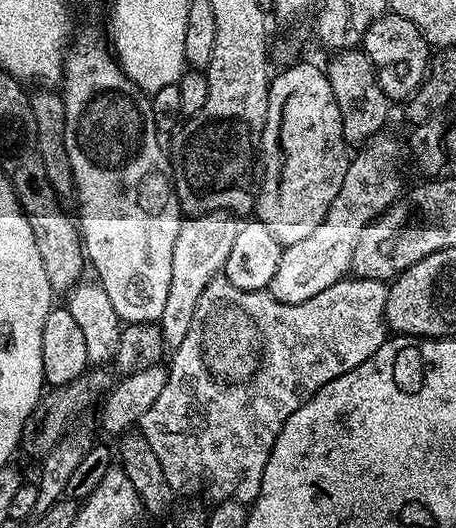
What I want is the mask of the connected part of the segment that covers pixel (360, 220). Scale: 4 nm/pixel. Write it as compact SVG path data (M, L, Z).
M376 137L367 145L359 148L360 153L351 158L347 167L346 177L343 178L341 189L337 197L331 202L326 217L314 233L305 240L295 242L294 245L284 247L282 261L279 263L277 272L268 288L270 295L283 304L302 304L310 297L316 297L330 285L336 284L340 279L345 278L352 268L354 247L358 243L358 237L364 232L368 224L376 218L381 217L388 208L393 207L397 199L405 194L404 188L404 147L396 139L384 139Z

